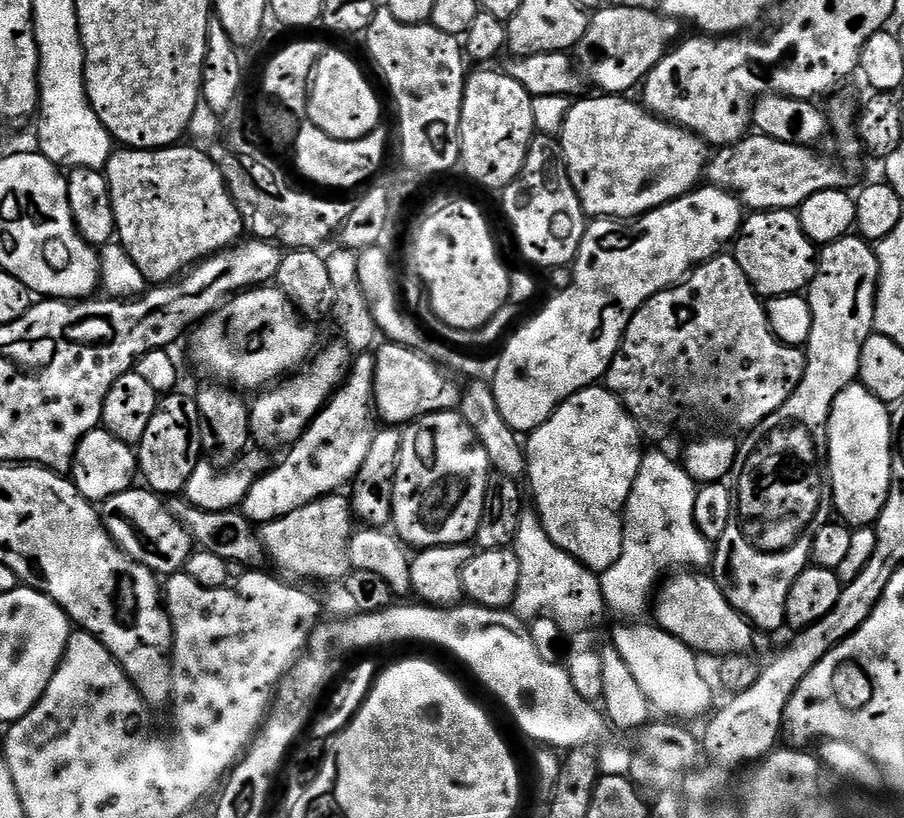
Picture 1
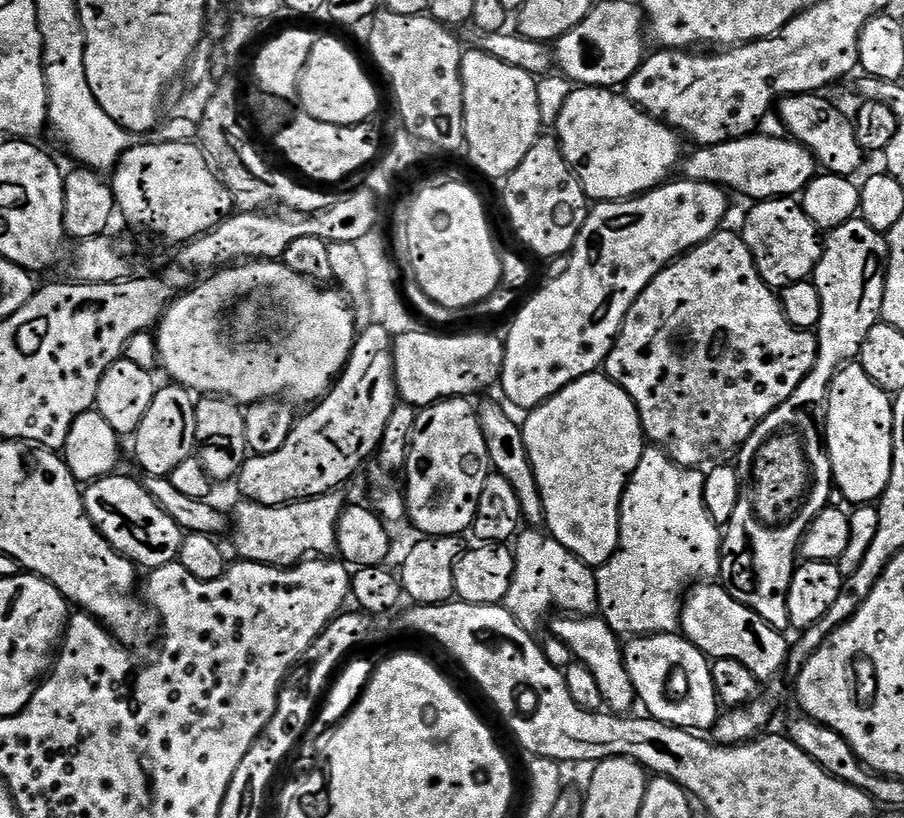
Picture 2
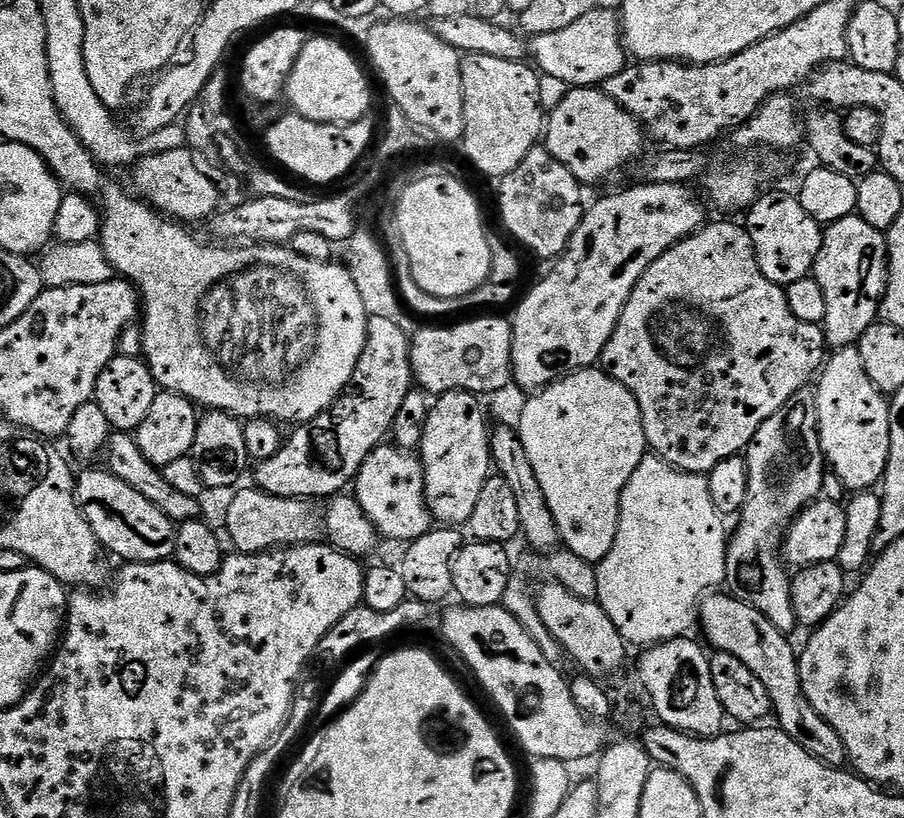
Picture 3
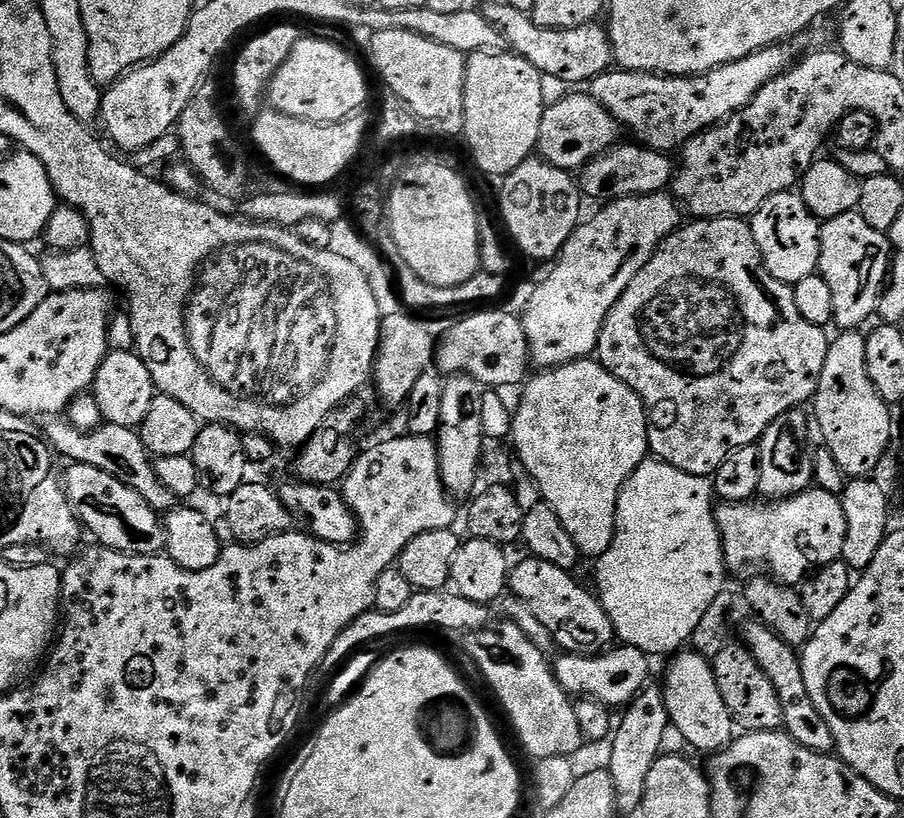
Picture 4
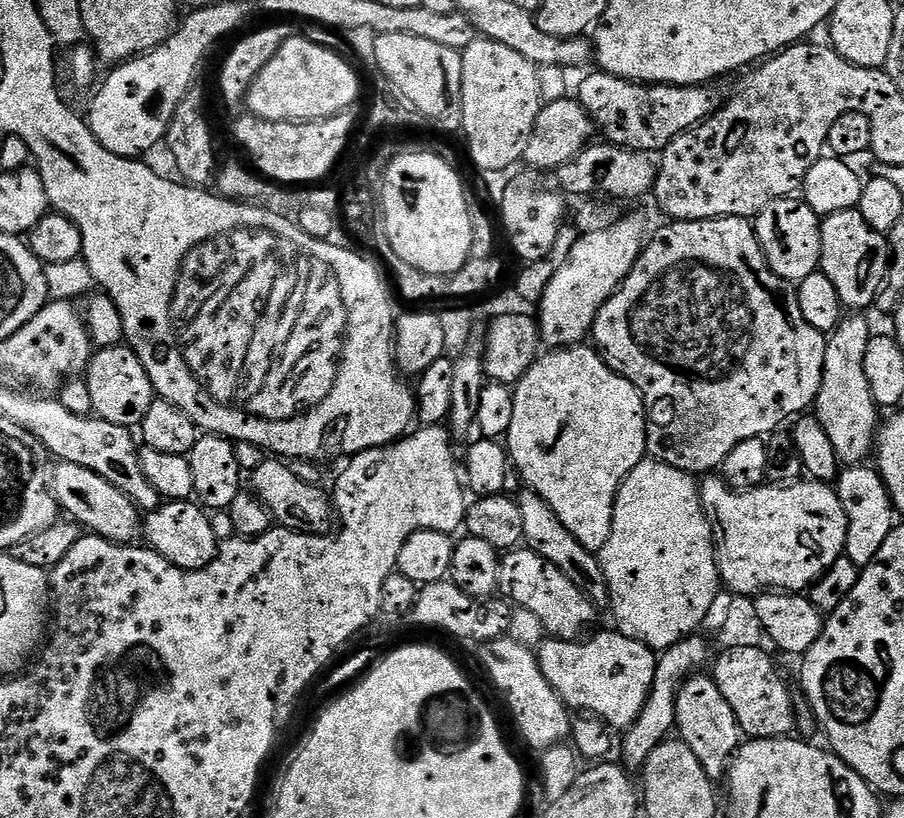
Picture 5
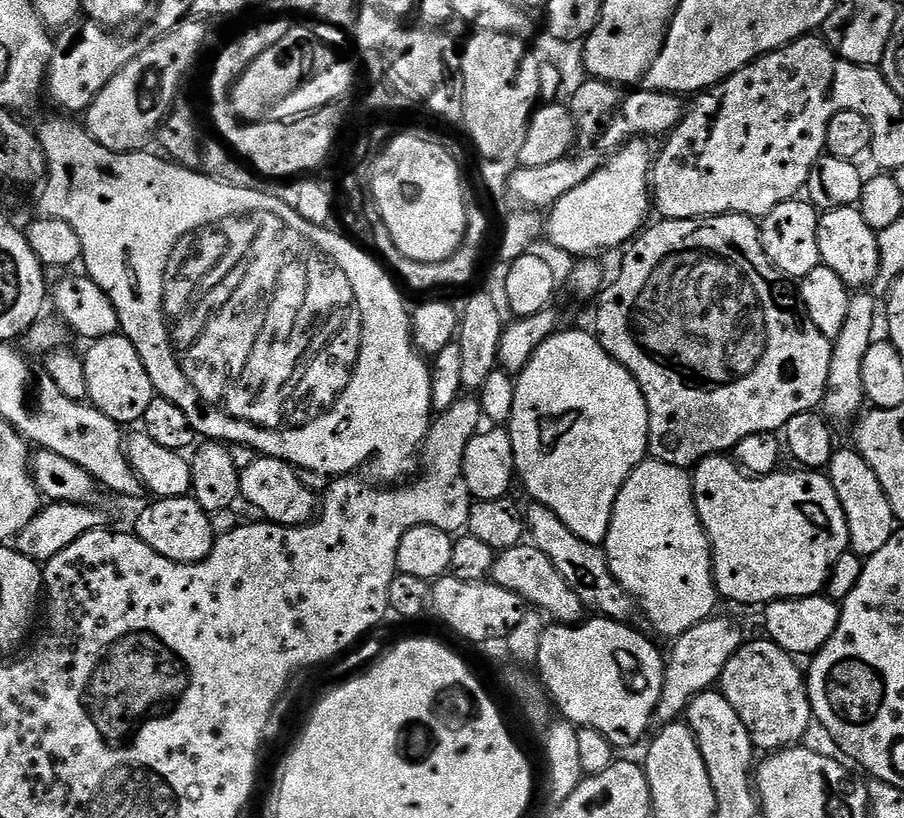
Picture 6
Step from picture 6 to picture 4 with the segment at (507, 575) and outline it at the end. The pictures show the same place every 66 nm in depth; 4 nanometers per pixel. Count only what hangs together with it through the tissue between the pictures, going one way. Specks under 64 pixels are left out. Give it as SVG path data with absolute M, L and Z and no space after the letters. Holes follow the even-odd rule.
M531 554L525 557L511 565L508 588L516 595L513 597L525 604L530 614L550 630L555 647L573 655L599 655L610 648L615 641L615 632L599 599L580 586L569 569L559 568L554 562L540 560Z

